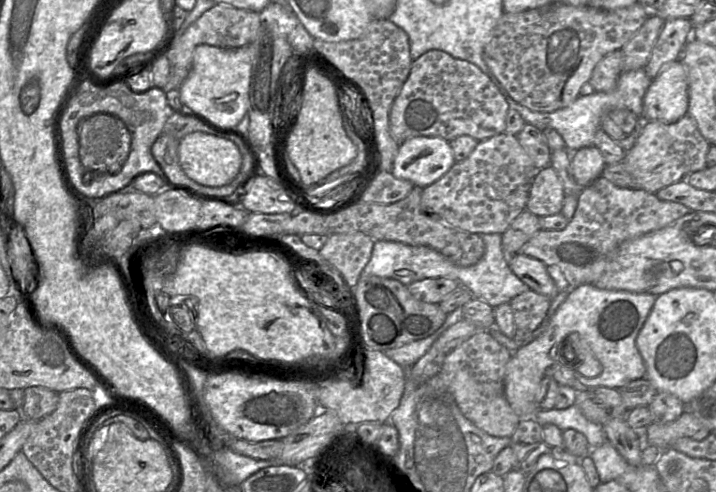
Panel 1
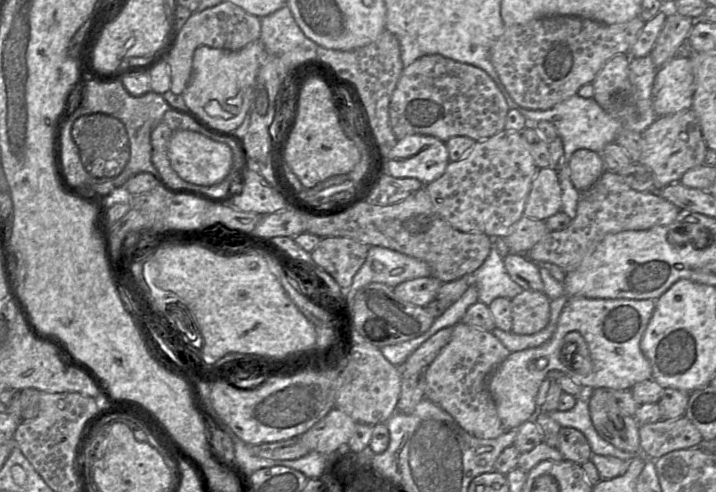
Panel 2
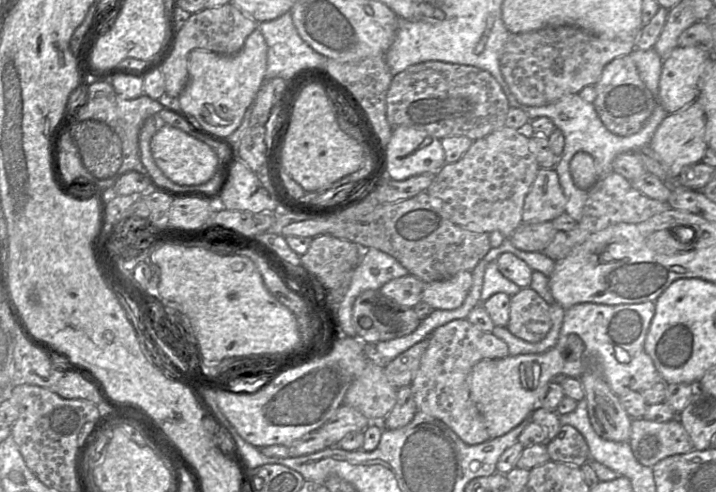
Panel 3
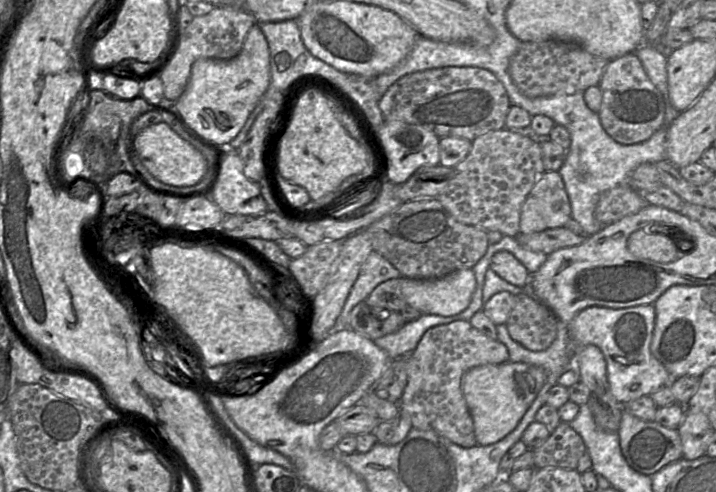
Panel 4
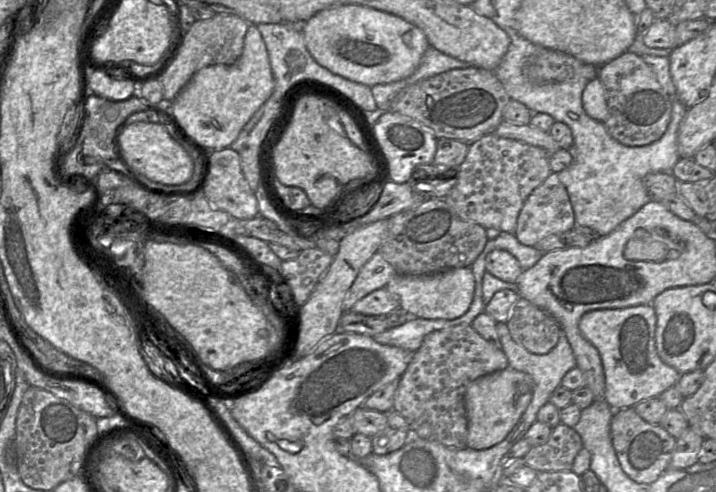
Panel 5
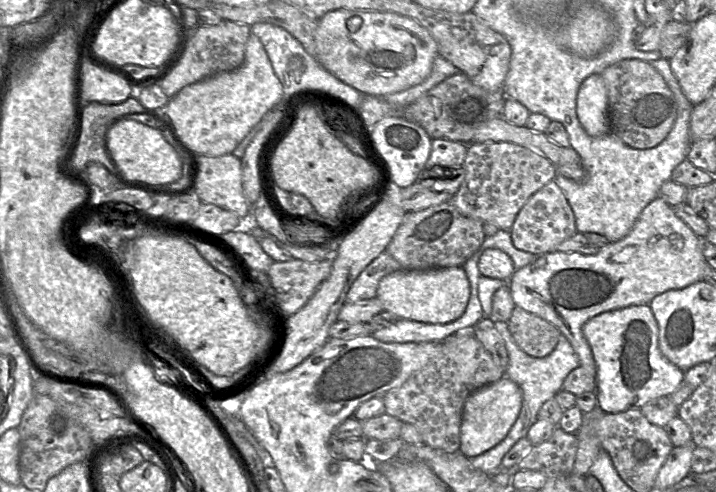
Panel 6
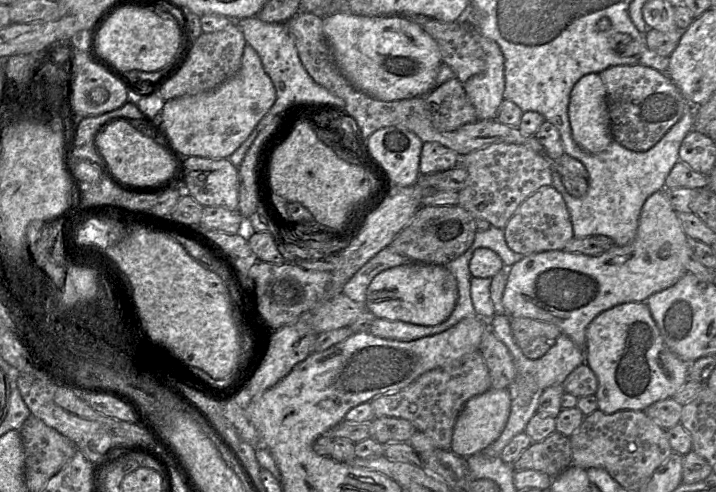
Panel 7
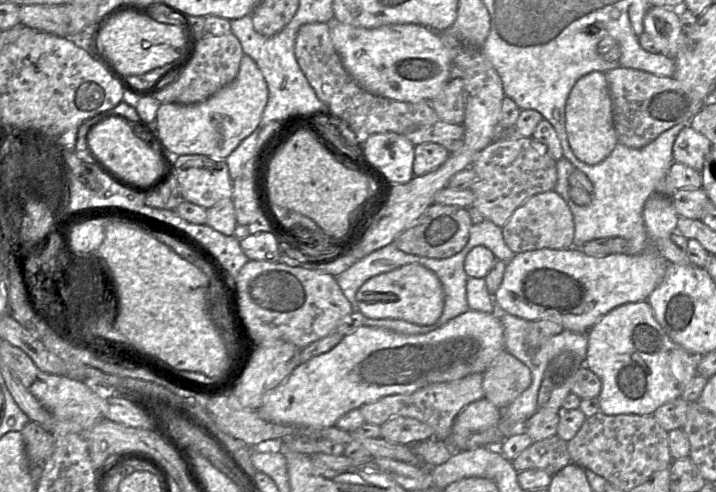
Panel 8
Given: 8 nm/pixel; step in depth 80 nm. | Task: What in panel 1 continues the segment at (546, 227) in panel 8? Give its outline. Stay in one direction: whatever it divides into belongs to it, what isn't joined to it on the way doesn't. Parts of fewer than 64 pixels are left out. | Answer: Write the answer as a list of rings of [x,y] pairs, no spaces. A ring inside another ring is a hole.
[[[548,165],[537,170],[532,180],[526,210],[538,217],[559,214],[565,191],[555,169]]]

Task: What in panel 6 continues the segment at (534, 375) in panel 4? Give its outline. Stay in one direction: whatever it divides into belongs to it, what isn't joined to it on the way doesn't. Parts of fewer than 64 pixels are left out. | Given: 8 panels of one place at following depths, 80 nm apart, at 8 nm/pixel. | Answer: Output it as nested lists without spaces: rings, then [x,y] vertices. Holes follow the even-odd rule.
[[[505,375],[498,381],[470,394],[462,412],[459,452],[467,458],[472,458],[497,445],[515,423],[521,407],[521,389]]]

